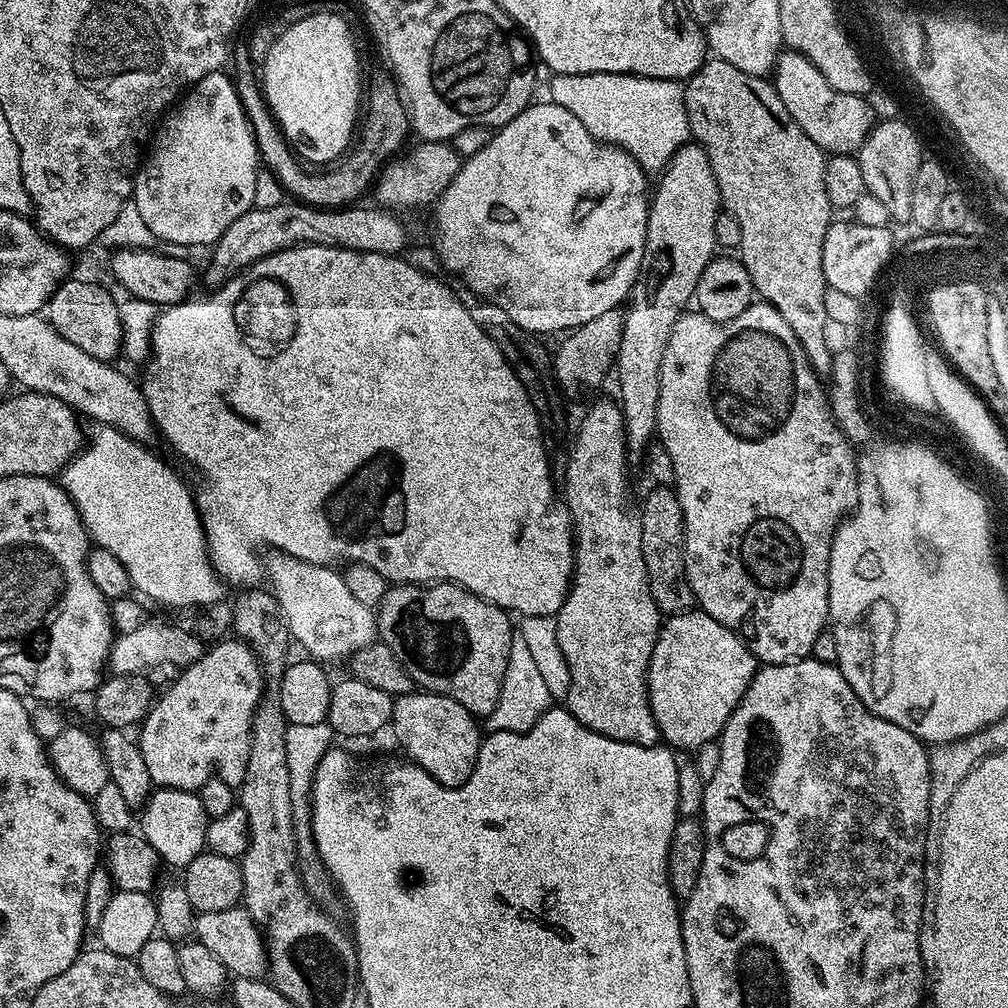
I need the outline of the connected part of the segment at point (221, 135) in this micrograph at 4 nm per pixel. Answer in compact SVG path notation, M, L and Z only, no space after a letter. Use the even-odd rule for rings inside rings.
M223 71L212 72L183 93L182 99L171 109L171 112L173 111L172 116L170 112L170 114L163 117L162 123L159 125L159 128L161 127L160 133L158 133L158 128L134 177L134 203L138 206L138 214L142 214L142 219L146 222L146 226L150 226L150 230L154 230L154 234L158 234L158 238L162 238L166 242L215 245L216 239L224 233L226 226L230 226L230 222L234 222L234 218L246 214L255 202L254 184L258 171L256 139L252 137L252 127L248 124L248 116L244 113L239 94L236 93L233 77L224 75Z

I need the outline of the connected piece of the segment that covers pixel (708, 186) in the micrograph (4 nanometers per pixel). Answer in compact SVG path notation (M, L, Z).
M695 142L683 144L672 155L670 162L659 173L660 185L655 185L648 206L646 222L646 246L640 267L640 277L632 288L632 295L626 301L629 312L623 313L624 329L620 339L620 349L614 361L615 375L620 375L620 396L618 403L624 416L624 446L628 451L629 461L636 462L640 455L645 455L644 447L648 439L657 435L656 419L658 418L658 390L662 374L662 358L666 354L666 346L670 342L670 334L674 334L674 326L685 315L687 304L693 303L698 278L702 278L702 270L717 255L718 245L714 234L714 222L718 222L718 214L722 210L718 182L714 178L714 170L710 166L710 158L706 158L706 150Z

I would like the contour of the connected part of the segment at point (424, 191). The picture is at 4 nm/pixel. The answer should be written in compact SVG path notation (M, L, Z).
M420 142L413 152L397 154L380 169L375 181L375 203L385 210L400 208L420 208L423 204L431 205L440 199L440 195L450 186L458 174L462 157L452 149L448 142Z

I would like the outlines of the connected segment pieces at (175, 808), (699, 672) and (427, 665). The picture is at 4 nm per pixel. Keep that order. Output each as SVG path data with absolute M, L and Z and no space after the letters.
M157 787L142 805L138 824L139 820L139 835L143 836L146 842L150 842L150 846L154 846L165 865L173 864L177 870L183 870L205 851L209 818L206 810L202 810L202 802L196 792Z
M689 610L668 616L660 625L648 667L648 701L654 722L658 722L663 743L676 750L695 750L706 742L716 740L724 731L730 714L734 714L738 702L742 702L750 682L756 677L757 667L756 657L743 640L729 628L722 626L722 622L710 618L710 614Z
M437 582L427 586L422 584L397 584L389 587L384 593L382 602L378 606L375 613L376 630L379 639L386 646L390 646L390 650L394 650L394 658L398 658L398 662L402 662L402 666L410 674L413 685L419 686L421 689L429 692L436 692L440 696L449 696L454 698L454 702L458 702L467 712L471 712L477 718L486 718L498 706L498 698L502 690L502 682L506 674L506 662L510 654L510 642L514 635L514 624L511 624L509 613L505 609L491 604L489 600L484 600L480 596L475 596L473 592L467 592L458 584L449 584L447 582Z

